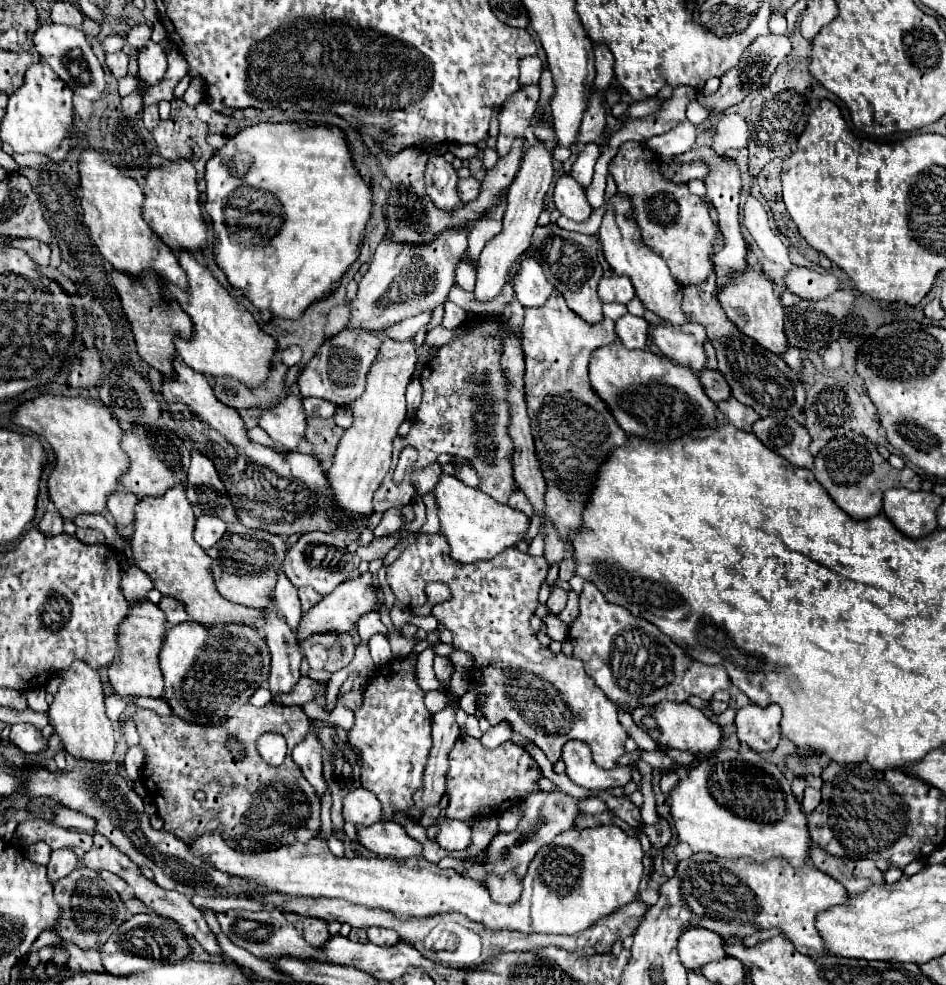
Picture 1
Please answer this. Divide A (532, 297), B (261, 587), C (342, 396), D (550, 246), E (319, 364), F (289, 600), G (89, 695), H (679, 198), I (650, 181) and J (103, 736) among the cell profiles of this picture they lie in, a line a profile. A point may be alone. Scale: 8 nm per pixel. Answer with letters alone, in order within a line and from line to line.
A
B
C E
D
F
G J
H I

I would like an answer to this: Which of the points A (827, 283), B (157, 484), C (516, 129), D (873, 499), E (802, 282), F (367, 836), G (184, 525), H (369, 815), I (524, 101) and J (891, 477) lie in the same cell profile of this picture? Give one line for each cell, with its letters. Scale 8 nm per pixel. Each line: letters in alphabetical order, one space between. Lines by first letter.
A E
B
C I
D J
F
G
H

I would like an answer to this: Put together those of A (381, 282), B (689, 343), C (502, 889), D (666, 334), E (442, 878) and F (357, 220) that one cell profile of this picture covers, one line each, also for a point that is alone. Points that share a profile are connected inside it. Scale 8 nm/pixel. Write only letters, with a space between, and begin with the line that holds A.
A
B D
C
E
F

